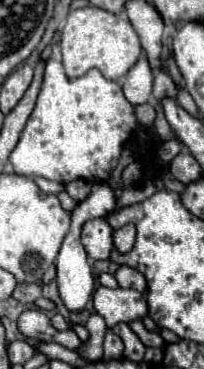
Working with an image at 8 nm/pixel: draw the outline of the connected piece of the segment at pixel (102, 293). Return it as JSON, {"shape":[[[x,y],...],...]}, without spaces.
{"shape":[[[100,286],[94,292],[94,308],[106,320],[108,328],[114,328],[118,322],[134,322],[148,316],[146,296],[132,288],[104,288]]]}

